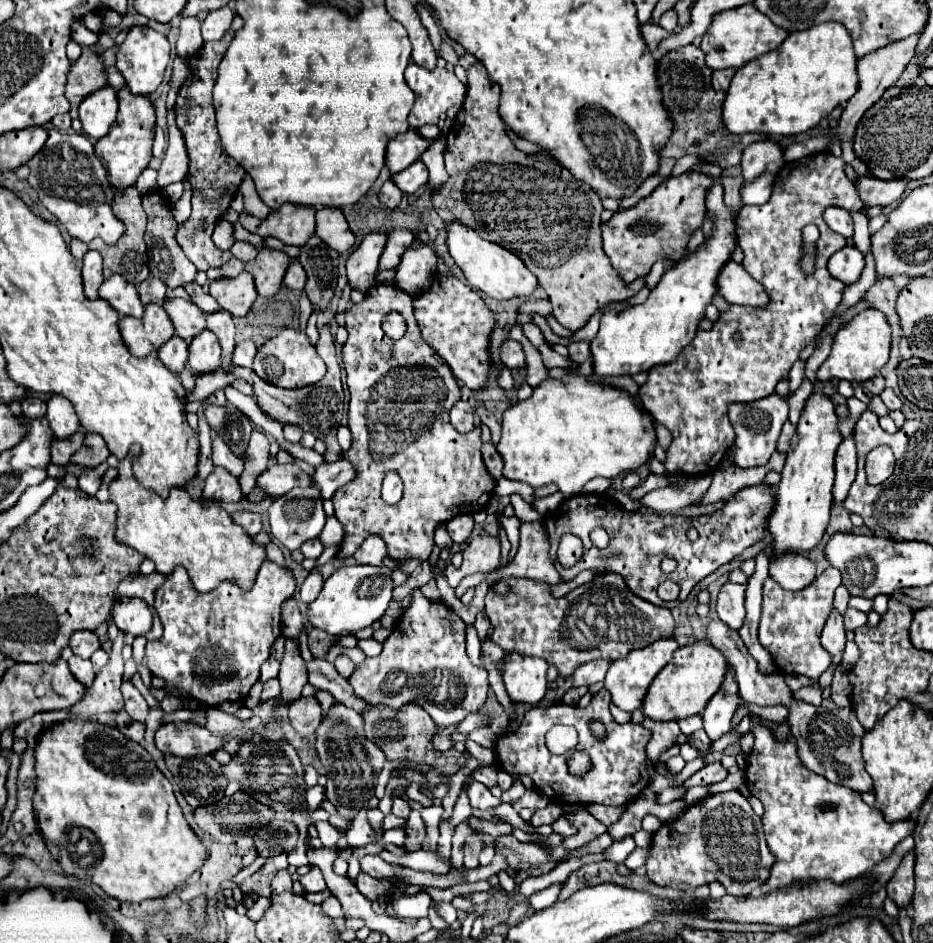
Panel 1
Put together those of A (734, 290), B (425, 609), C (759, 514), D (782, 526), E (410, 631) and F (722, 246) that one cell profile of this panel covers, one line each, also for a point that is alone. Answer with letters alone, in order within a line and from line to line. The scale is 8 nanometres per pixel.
A
B E
C
D
F

